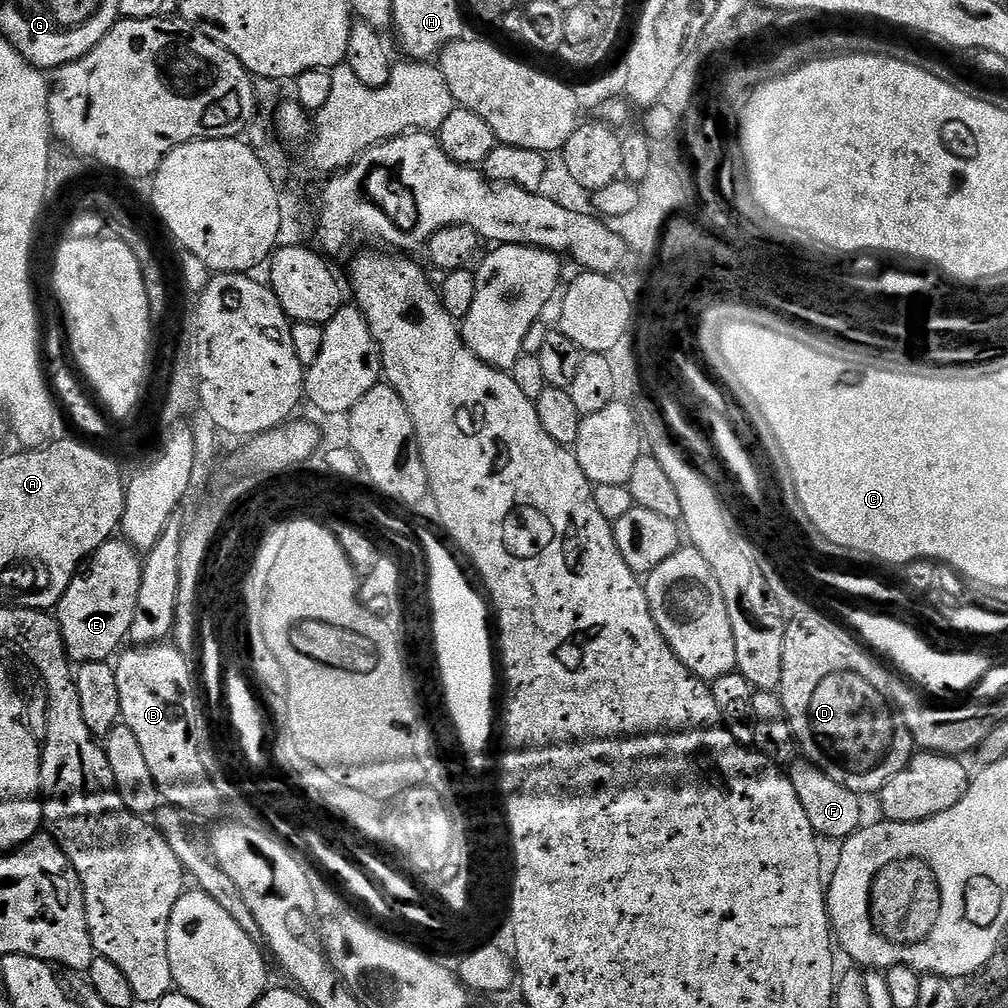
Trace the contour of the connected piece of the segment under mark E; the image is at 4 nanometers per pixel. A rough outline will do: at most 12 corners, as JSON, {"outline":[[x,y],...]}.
{"outline":[[110,539],[54,609],[73,665],[128,640],[142,556]]}

